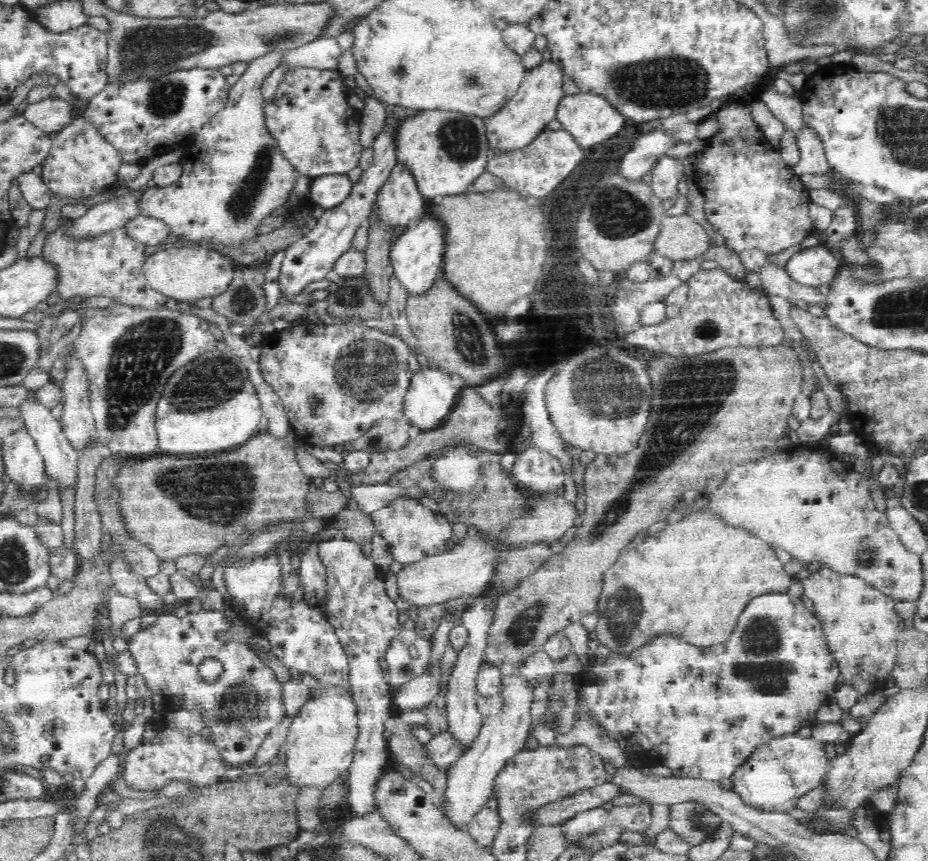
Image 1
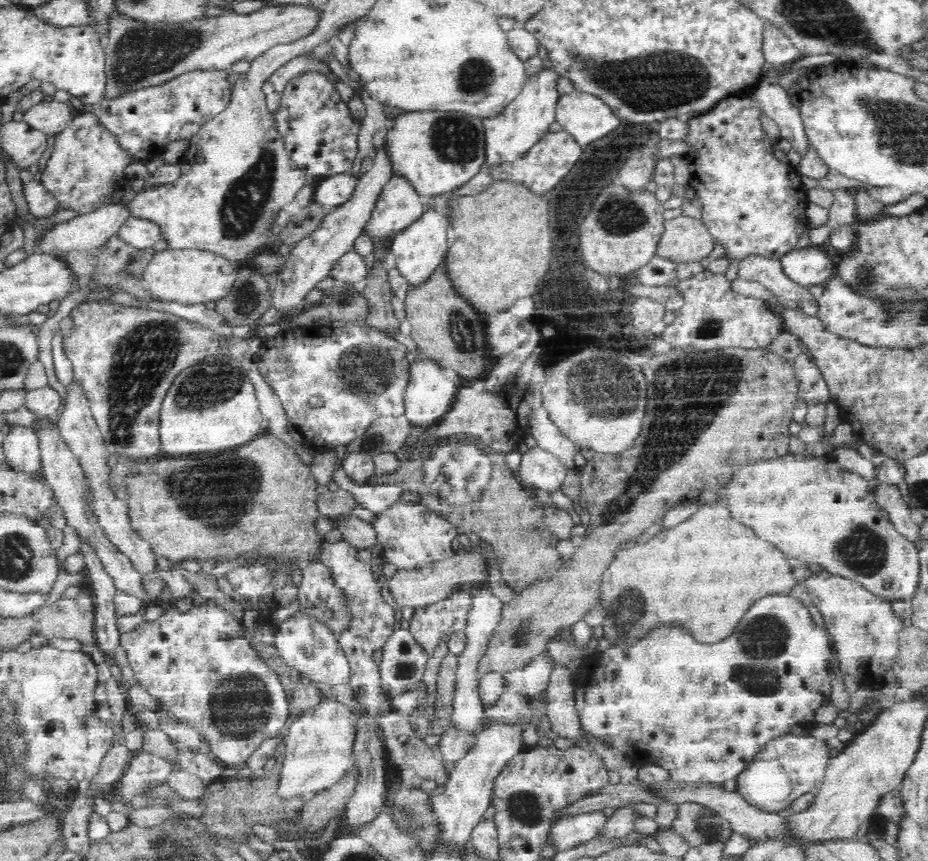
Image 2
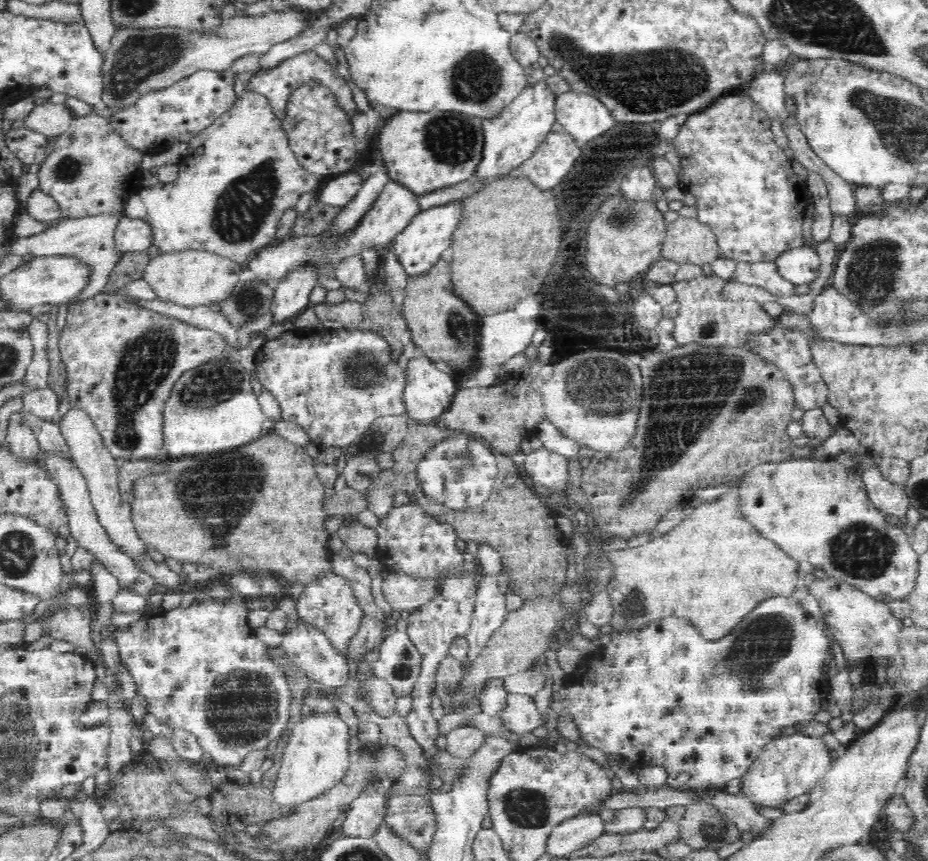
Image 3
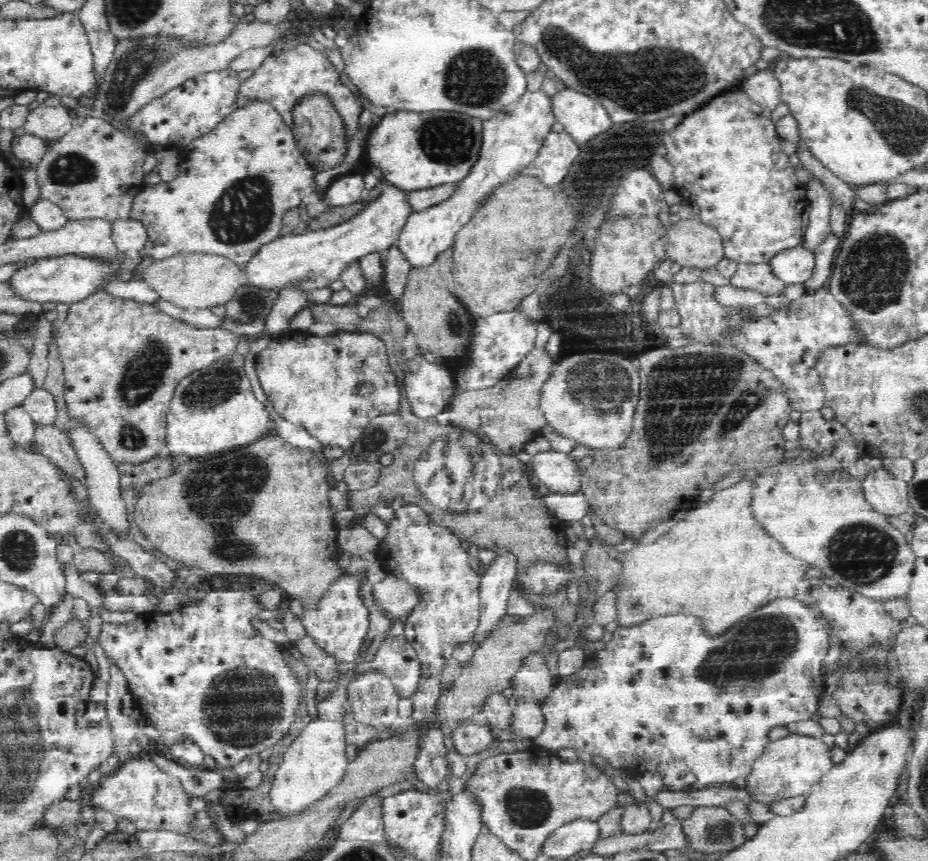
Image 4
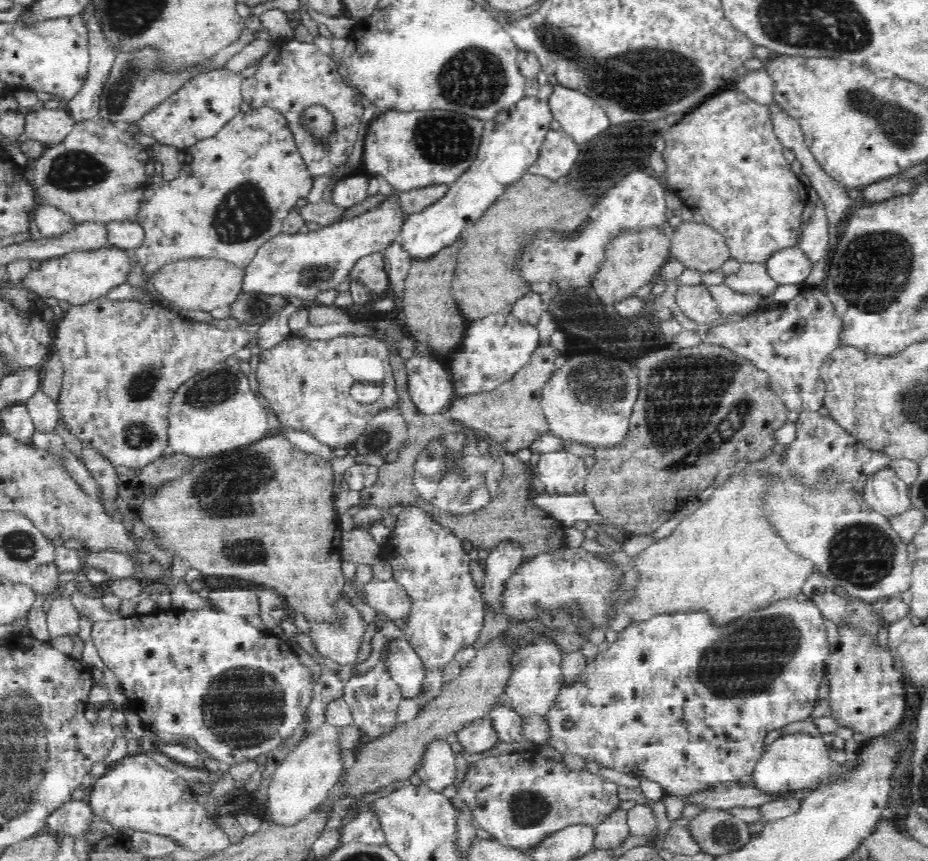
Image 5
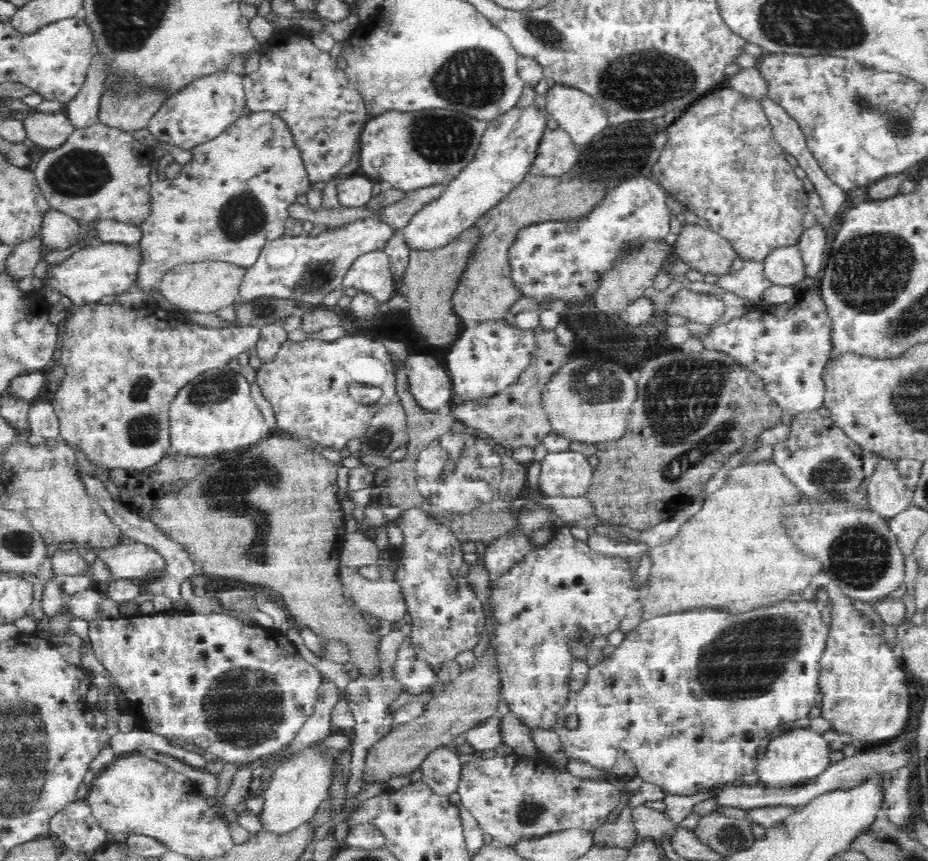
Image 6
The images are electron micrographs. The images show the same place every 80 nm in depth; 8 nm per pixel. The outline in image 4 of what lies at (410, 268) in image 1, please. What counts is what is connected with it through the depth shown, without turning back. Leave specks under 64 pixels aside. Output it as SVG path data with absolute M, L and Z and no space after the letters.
M540 88L534 92L527 90L497 116L484 121L480 157L471 168L471 172L458 183L459 192L438 206L420 212L414 211L401 230L396 247L406 257L406 263L411 268L427 268L434 264L442 252L449 250L454 244L454 235L470 220L483 198L495 187L521 175L523 168L535 160L552 131L555 119L552 97Z

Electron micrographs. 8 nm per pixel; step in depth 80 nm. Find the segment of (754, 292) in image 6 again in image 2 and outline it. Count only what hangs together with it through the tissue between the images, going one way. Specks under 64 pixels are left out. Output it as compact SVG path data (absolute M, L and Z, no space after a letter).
M754 254L740 259L740 277L762 283L777 299L786 302L812 300L812 292L801 284L795 283L784 273L781 260L765 258Z

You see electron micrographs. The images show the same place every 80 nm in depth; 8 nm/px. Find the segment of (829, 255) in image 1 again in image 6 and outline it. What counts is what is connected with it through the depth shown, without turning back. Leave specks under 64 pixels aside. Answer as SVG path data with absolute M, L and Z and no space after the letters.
M797 245L775 249L764 262L764 273L774 285L804 285L806 264Z

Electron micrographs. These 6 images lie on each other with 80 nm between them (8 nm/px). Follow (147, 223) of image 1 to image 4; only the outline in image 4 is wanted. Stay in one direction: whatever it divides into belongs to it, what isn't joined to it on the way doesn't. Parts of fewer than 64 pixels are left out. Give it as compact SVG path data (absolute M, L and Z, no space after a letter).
M132 218L118 219L112 224L112 238L122 254L128 250L136 250L140 254L149 239L148 229L142 221Z

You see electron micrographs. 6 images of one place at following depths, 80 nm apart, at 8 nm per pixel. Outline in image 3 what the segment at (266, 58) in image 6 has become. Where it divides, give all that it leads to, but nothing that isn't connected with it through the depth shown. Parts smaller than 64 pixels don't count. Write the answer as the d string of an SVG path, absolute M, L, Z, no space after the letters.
M314 50L294 56L294 58L286 60L286 62L283 62L280 66L276 66L276 68L272 68L272 70L266 70L266 72L255 71L255 74L245 85L247 85L247 89L256 89L258 93L266 96L272 108L272 113L281 121L284 112L286 112L286 101L289 92L295 89L300 83L311 81L312 79L318 79L318 81L322 81L322 83L328 85L334 91L334 95L336 95L336 99L338 99L340 105L342 105L346 113L352 118L357 111L357 106L352 96L352 90L348 87L348 83L346 83L346 79L336 71L336 67L334 68L328 61L322 59Z

